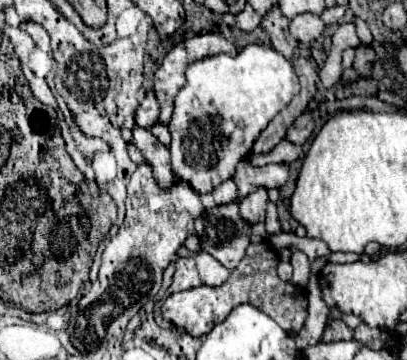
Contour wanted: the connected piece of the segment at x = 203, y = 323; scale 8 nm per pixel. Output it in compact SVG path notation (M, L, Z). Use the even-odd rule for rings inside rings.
M265 242L249 244L245 258L231 272L225 284L221 284L219 288L199 286L187 292L171 294L163 302L163 318L173 322L175 326L185 328L187 334L191 336L205 336L207 332L211 332L215 324L223 322L235 306L247 302L259 308L261 312L265 312L269 318L273 318L285 332L297 334L307 318L307 292L303 290L303 296L299 296L299 288L295 284L279 280L277 262L279 262L279 256L269 244Z

